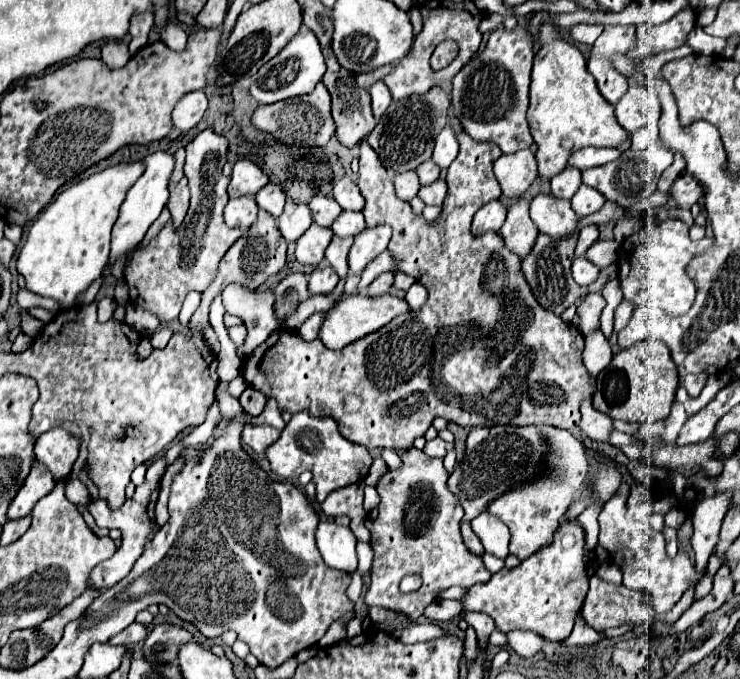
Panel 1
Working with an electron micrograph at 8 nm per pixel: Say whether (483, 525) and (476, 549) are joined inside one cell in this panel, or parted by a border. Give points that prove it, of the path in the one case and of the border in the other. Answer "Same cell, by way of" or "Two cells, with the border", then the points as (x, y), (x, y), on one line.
Two cells, with the border (470, 523), (471, 527), (473, 528), (473, 531), (475, 532), (475, 535), (479, 537), (481, 543), (483, 544), (484, 552)

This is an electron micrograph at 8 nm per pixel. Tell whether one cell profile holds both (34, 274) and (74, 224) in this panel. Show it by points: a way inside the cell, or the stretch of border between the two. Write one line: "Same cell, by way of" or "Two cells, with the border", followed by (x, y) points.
Same cell, by way of (62, 252)

